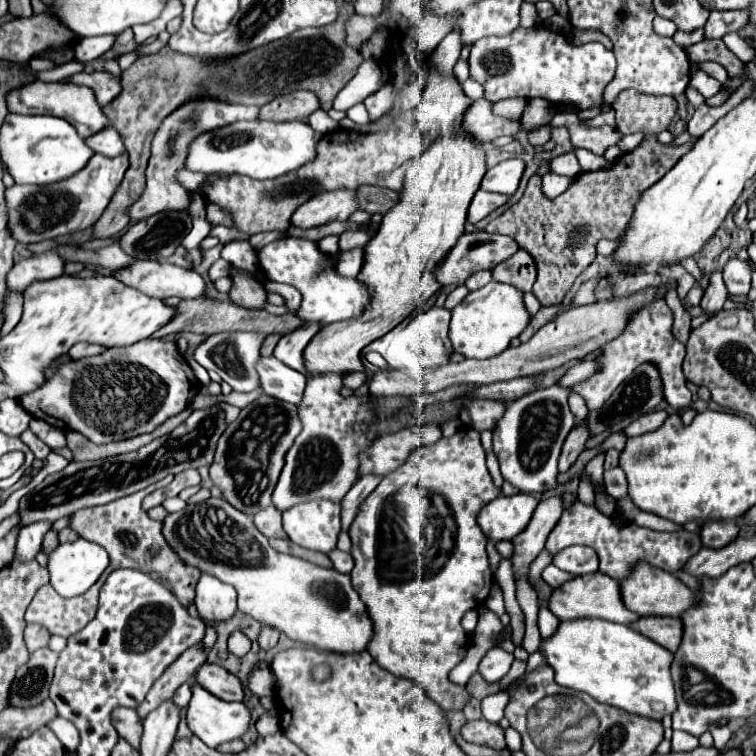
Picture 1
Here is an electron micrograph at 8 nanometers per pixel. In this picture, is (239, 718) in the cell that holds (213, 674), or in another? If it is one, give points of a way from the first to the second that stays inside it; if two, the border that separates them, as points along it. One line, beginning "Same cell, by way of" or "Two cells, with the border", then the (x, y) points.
Two cells, with the border (193, 682), (201, 685), (202, 688), (207, 689), (209, 693), (223, 701), (243, 702)

